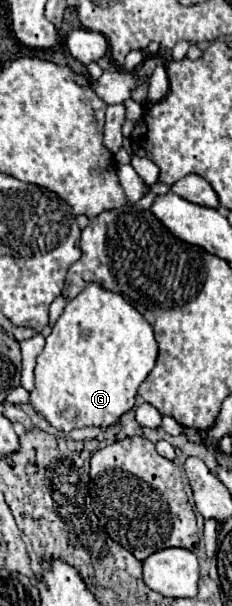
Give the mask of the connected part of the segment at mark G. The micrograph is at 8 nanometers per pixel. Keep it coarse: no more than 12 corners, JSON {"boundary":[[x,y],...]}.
{"boundary":[[90,282],[36,360],[56,430],[112,426],[156,364],[152,326]]}

